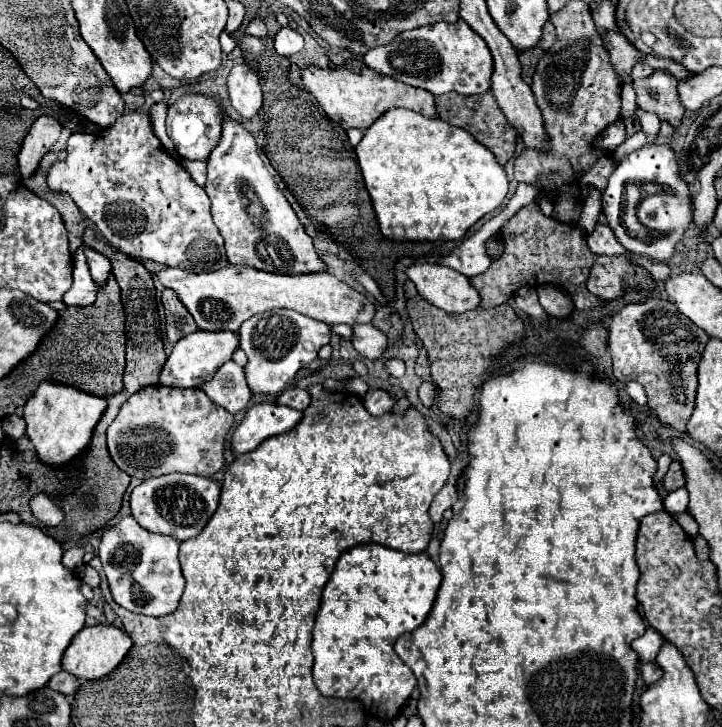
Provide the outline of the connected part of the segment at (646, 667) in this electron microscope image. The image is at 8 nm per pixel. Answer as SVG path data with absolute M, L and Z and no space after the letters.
M655 661L641 663L641 677L645 679L647 685L653 685L653 683L657 683L663 677L663 671L661 671L661 667Z

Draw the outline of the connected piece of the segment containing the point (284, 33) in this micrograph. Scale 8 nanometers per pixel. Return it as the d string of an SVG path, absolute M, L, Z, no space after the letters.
M283 27L283 29L275 35L275 51L277 51L279 55L289 57L289 55L299 53L301 49L303 49L303 37L301 37L297 31L293 31L291 27Z

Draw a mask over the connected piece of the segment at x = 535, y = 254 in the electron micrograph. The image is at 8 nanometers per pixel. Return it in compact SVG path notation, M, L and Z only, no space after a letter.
M529 203L501 227L501 237L505 243L503 255L493 261L485 273L471 279L477 291L481 291L481 307L489 309L507 303L519 287L539 287L549 283L563 287L579 311L593 309L601 303L585 287L589 267L597 255L589 251L585 237L575 225L545 217L537 203Z

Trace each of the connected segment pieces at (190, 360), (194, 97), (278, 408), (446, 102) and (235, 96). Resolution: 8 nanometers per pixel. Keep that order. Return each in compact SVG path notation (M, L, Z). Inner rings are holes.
M201 331L185 335L179 339L167 357L167 363L161 371L161 385L179 385L179 387L197 387L209 375L213 375L223 363L233 359L233 353L239 349L239 335L235 331Z
M187 93L181 99L177 99L173 105L167 109L167 135L171 137L177 153L183 159L191 161L205 161L213 147L221 139L221 129L223 129L223 115L225 109L221 107L219 97L215 95L203 95L203 93Z
M269 401L257 403L247 409L243 421L233 433L231 447L237 455L253 451L261 441L291 431L301 421L301 411L285 405L275 405Z
M481 93L481 95L439 95L435 97L437 101L437 111L439 111L439 119L445 123L451 123L455 127L465 129L467 133L471 133L481 145L485 145L497 159L499 165L505 165L513 153L515 153L515 143L517 143L517 131L507 123L505 115L501 113L501 109L497 107L497 101L493 99L493 93Z
M233 65L227 77L227 87L231 105L243 119L251 119L261 109L263 93L259 77L249 65Z

